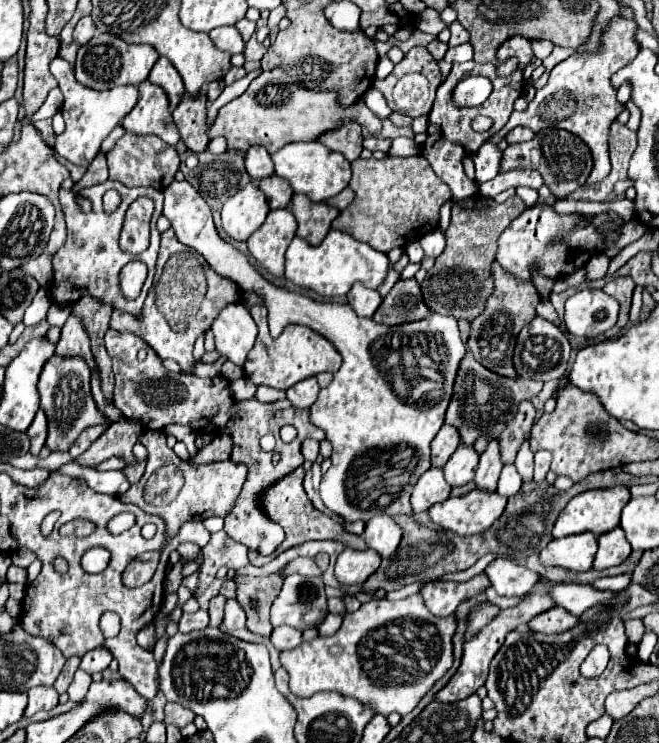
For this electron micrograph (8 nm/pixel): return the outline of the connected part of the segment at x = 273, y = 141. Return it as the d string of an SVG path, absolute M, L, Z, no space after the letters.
M271 70L261 72L239 98L219 108L217 118L209 128L209 138L223 136L227 140L227 150L247 152L251 146L261 144L269 154L273 154L289 142L315 140L319 134L335 130L347 120L357 120L373 136L381 132L381 120L365 104L359 102L349 108L341 108L337 104L337 94L303 90L291 82L291 78L285 78L283 70Z

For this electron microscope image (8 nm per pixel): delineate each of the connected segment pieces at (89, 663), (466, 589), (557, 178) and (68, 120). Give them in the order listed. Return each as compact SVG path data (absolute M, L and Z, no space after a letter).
M98 647L81 658L81 670L85 670L87 674L103 672L109 666L111 660L113 660L113 656L107 652L107 649Z
M485 574L473 576L467 582L437 580L431 584L423 584L419 590L419 596L423 598L425 606L433 616L451 616L459 606L459 602L485 590L487 586L489 586L489 580L485 578Z
M543 130L539 134L535 134L533 140L523 142L523 144L509 144L503 152L501 158L501 168L499 172L507 172L507 170L515 170L515 168L533 168L537 170L545 184L551 188L551 192L557 198L565 198L569 192L577 190L589 176L589 170L593 168L593 160L591 160L591 152L585 146L585 142L581 142L581 138L577 138L575 134L569 134L567 130Z
M57 56L51 62L51 74L59 82L59 88L65 96L65 102L61 106L61 114L65 118L65 132L55 138L55 152L59 156L63 156L65 160L87 168L93 162L93 158L97 156L97 152L101 150L101 142L135 108L137 94L139 94L137 86L117 86L117 88L105 90L105 92L91 90L75 80L69 62L65 62L61 56Z

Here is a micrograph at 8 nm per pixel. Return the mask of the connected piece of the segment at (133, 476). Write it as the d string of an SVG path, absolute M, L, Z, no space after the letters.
M139 462L137 466L125 466L121 472L127 476L127 480L131 484L135 484L143 476L143 470L145 470L145 462Z

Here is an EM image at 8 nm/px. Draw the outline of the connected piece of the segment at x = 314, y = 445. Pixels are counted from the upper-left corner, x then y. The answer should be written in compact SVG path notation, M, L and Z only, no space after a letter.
M305 440L303 446L301 446L301 454L303 454L305 460L315 462L317 456L319 456L319 442L317 440Z

